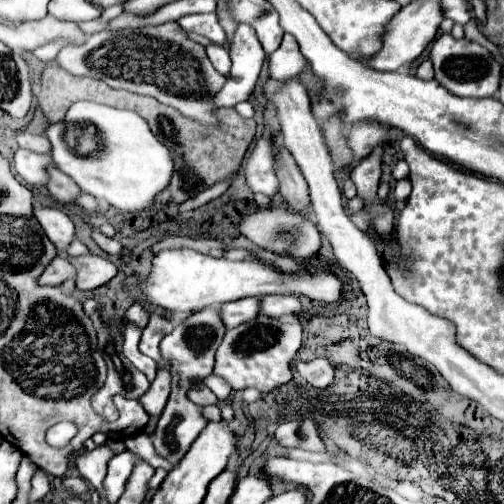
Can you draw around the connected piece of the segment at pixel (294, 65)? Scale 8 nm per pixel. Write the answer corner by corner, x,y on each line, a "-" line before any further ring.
284,34
281,46
269,54
269,76
275,80
287,80
297,76
305,66
299,44
291,34

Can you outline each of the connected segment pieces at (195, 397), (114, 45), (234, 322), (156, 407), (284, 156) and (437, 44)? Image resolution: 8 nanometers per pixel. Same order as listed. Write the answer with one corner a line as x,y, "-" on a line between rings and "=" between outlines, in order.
203,382
195,384
195,386
189,390
187,396
189,396
191,402
195,402
195,404
199,404
199,406
205,406
205,404
217,404
217,396
215,396
=
177,22
91,34
81,46
63,48
57,56
57,64
75,76
103,80
111,88
153,96
201,124
219,124
215,116
217,106
211,104
211,98
223,88
227,78
211,66
205,46
191,40
=
241,298
239,302
227,302
219,306
221,318
227,328
235,328
243,322
249,322
251,318
257,318
261,300
259,298
=
159,370
157,372
157,378
151,382
151,388
149,392
139,398
143,408
147,410
147,414
153,414
153,416
159,416
167,404
167,398
169,398
169,392
171,392
171,374
169,370
=
279,150
277,154
279,162
281,162
281,198
293,206
295,210
303,212
309,208
309,192
307,192
307,182
301,174
301,170
297,168
293,156
289,154
289,150
=
443,34
433,42
431,48
431,62
435,66
435,80
445,86
455,96
473,96
473,98
489,98
495,96
499,90
501,66
489,54
487,48
471,42
467,38
455,40
451,34

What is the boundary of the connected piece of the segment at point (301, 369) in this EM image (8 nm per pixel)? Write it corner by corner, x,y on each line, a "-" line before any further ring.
315,358
311,362
295,362
295,370
315,388
327,388
333,382
333,366
327,358

